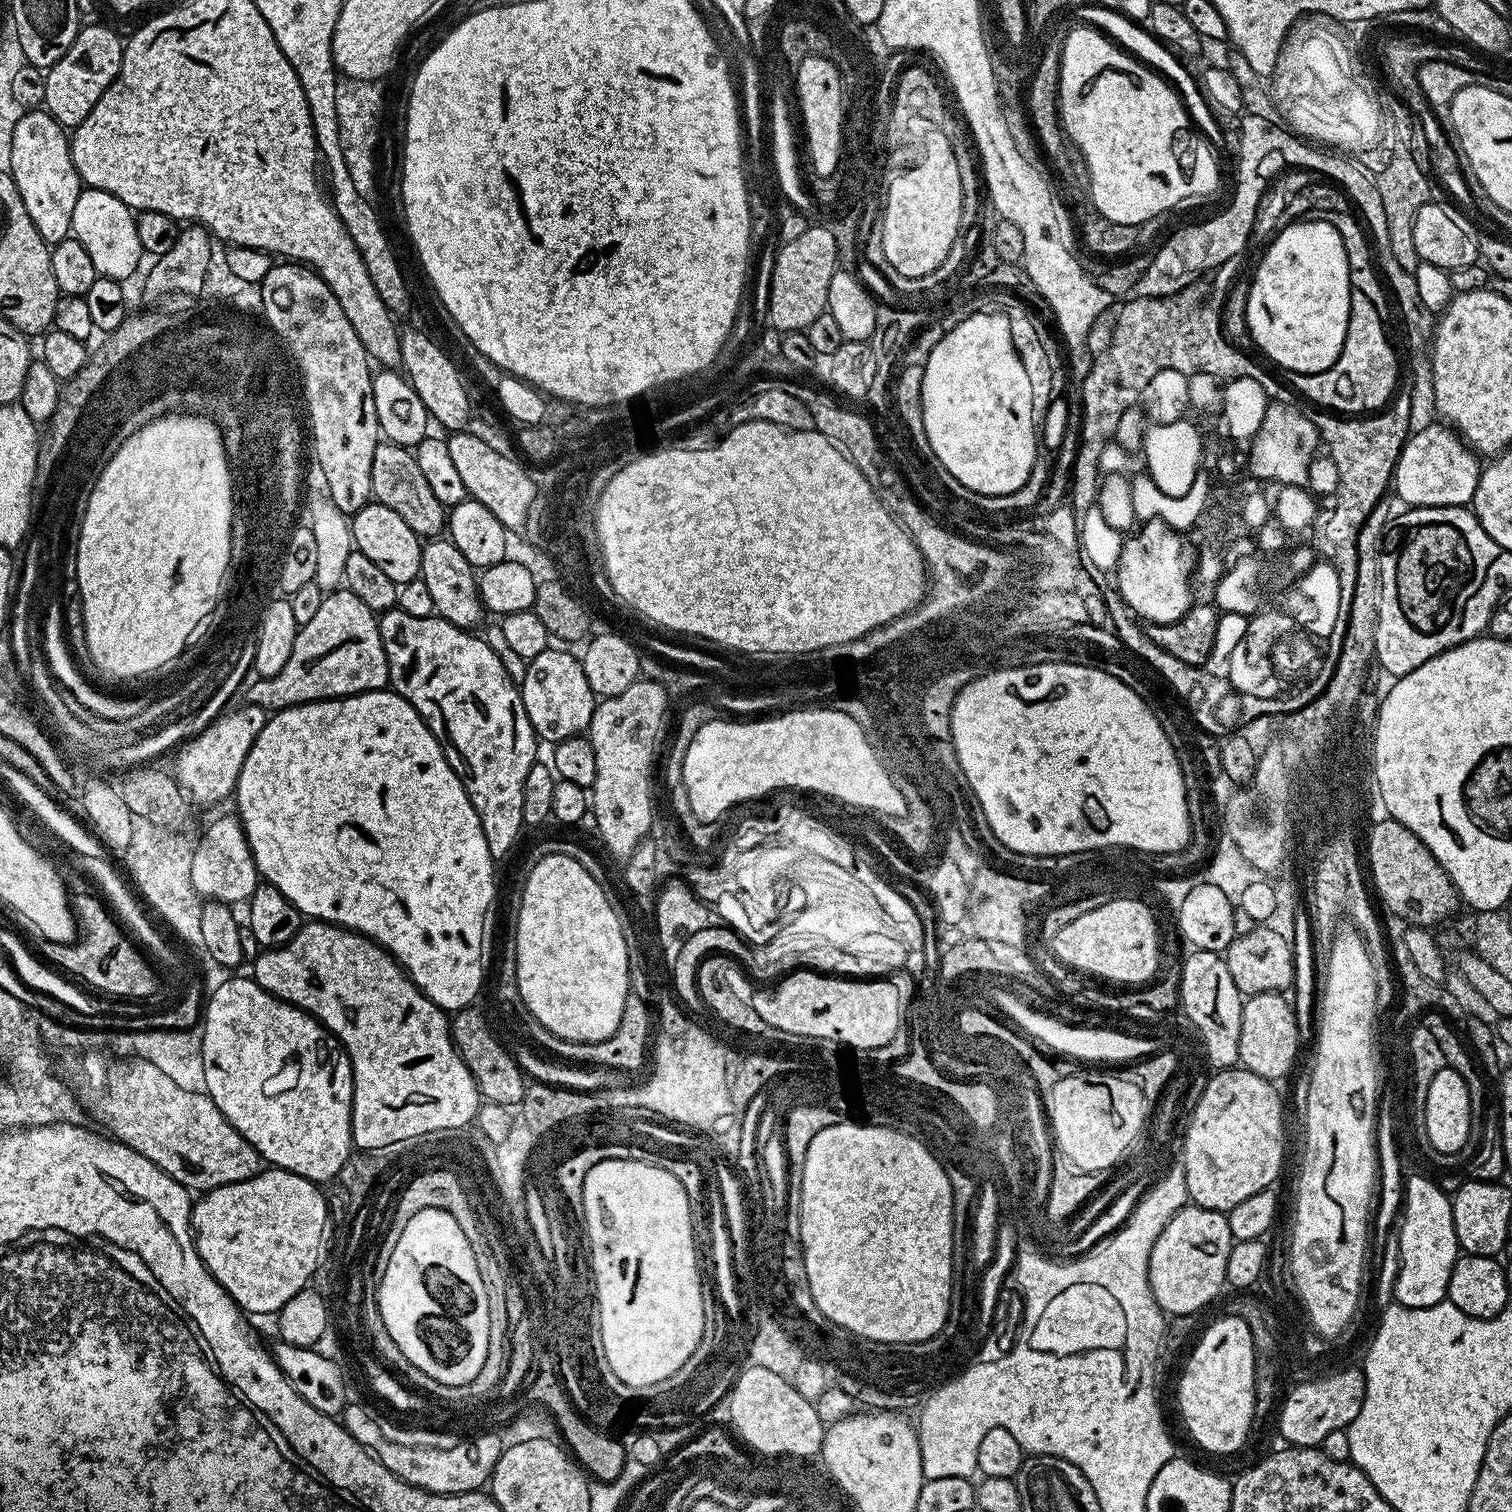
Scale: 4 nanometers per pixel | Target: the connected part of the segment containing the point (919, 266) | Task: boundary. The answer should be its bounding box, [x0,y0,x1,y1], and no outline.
[878,131,962,278]

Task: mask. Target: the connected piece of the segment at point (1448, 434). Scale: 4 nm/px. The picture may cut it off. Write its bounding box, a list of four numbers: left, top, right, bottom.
[1394,423,1481,508]

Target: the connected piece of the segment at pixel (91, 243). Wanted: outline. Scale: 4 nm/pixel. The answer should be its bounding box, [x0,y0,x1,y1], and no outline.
[71,187,142,282]

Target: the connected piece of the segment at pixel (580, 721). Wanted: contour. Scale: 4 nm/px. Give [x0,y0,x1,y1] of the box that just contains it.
[518,646,598,742]

